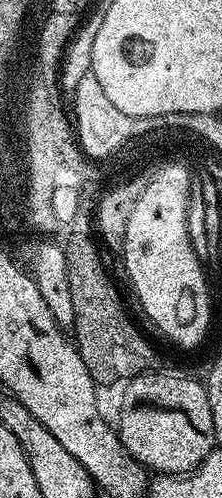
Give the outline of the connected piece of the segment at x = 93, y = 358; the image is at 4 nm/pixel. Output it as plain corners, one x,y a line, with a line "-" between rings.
80,212
69,223
68,230
71,231
67,234
65,249
69,268
69,292
73,292
73,341
79,349
81,360
89,364
89,376
100,387
111,386
114,382
126,383
141,374
141,368
151,365
151,350
144,345
148,335
131,323
131,318
119,299
119,290
111,283
111,278
103,267
100,247
93,237
92,215

